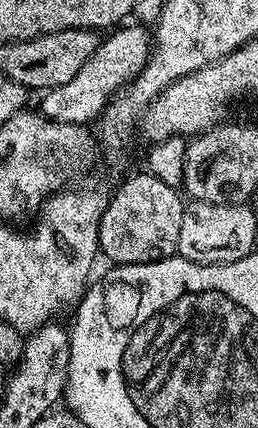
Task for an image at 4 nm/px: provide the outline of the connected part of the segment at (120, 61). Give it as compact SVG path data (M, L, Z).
M118 26L109 33L110 36L101 41L98 49L80 66L76 78L64 82L64 86L56 86L45 93L46 96L40 105L43 116L59 120L65 124L89 125L90 120L97 121L101 117L103 109L110 103L111 99L118 95L126 85L138 77L140 70L148 62L152 51L152 36L145 27L126 28Z

